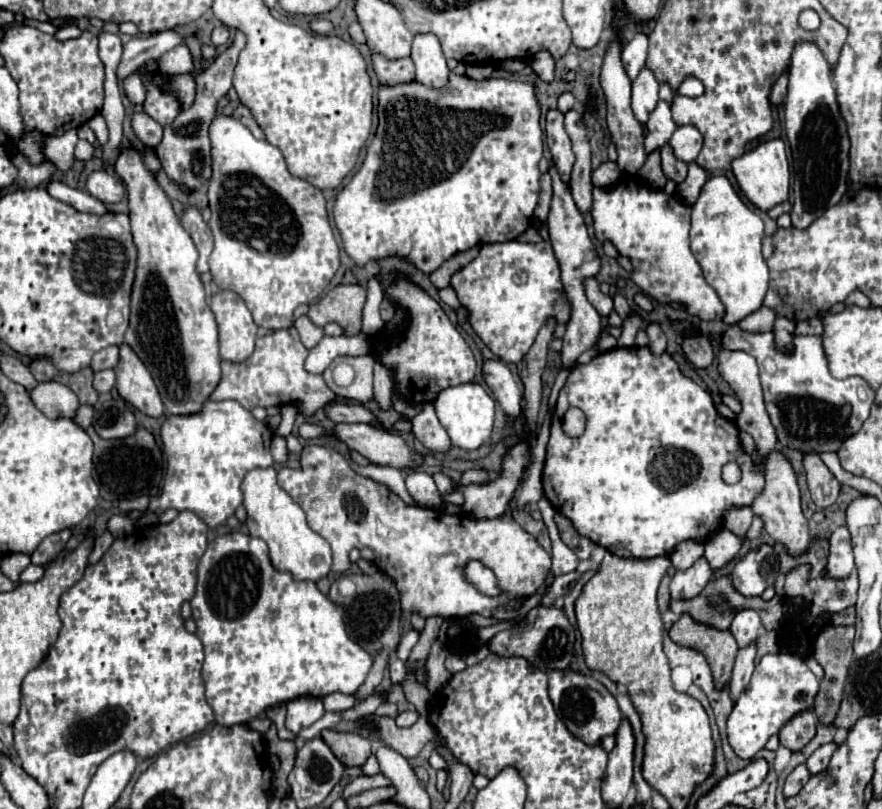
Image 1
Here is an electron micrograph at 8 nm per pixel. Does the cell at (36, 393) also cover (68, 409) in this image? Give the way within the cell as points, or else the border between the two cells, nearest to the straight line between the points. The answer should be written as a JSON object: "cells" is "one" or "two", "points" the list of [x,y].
{"cells":"one","points":[[53,398]]}

